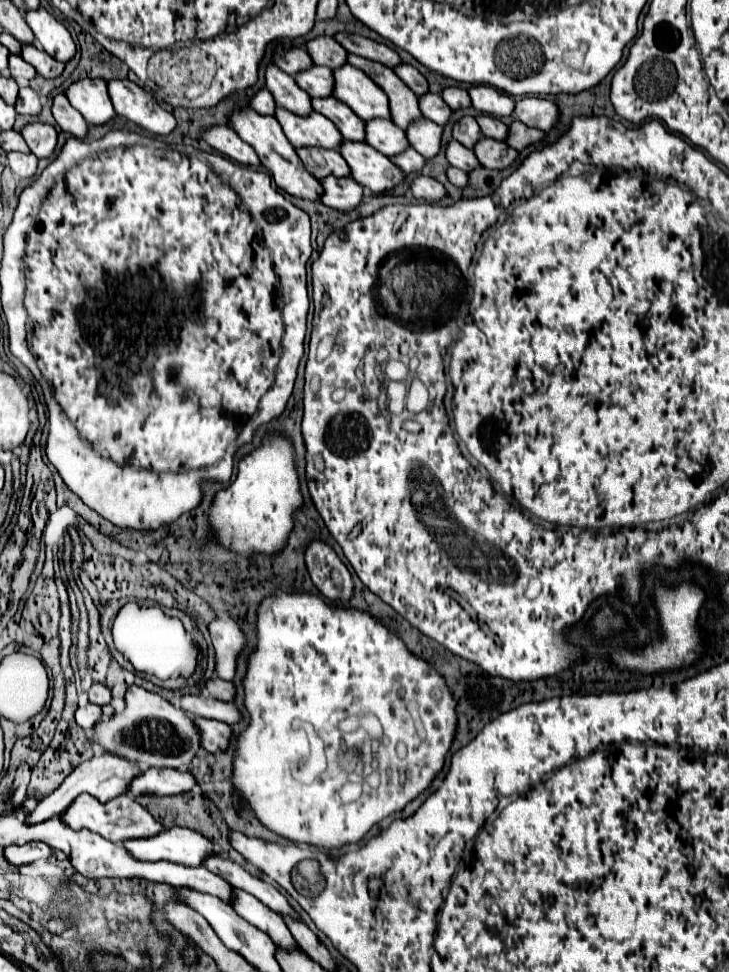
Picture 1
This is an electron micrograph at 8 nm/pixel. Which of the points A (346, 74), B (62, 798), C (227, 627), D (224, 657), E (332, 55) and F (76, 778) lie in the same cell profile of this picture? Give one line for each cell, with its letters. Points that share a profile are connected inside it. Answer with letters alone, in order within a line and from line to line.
A
B F
C D
E

